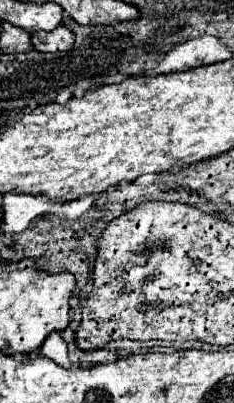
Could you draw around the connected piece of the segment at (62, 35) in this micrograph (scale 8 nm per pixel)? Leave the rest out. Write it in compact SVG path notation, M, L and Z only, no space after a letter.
M59 25L53 31L37 31L31 35L31 45L43 53L59 53L73 47L75 35L65 27Z

